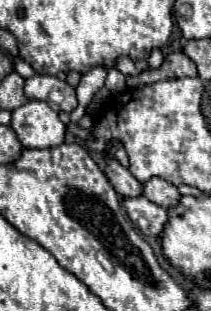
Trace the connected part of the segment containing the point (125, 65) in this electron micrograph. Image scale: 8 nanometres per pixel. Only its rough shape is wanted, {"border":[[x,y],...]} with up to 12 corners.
{"border":[[120,56],[114,68],[122,74],[138,74],[134,62],[128,56]]}

